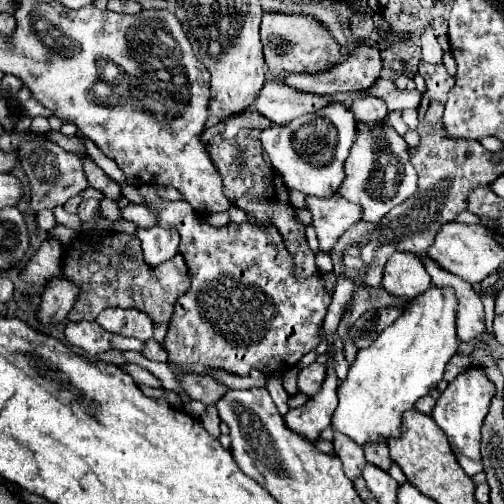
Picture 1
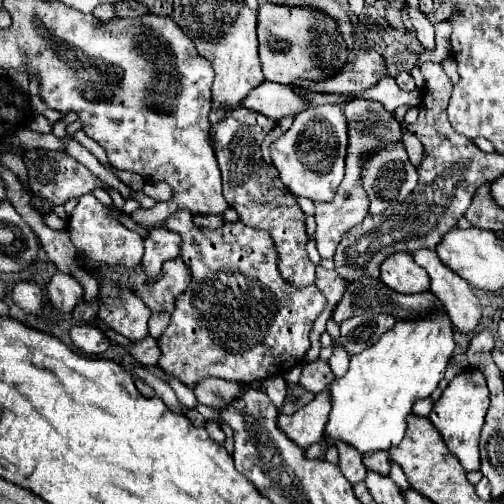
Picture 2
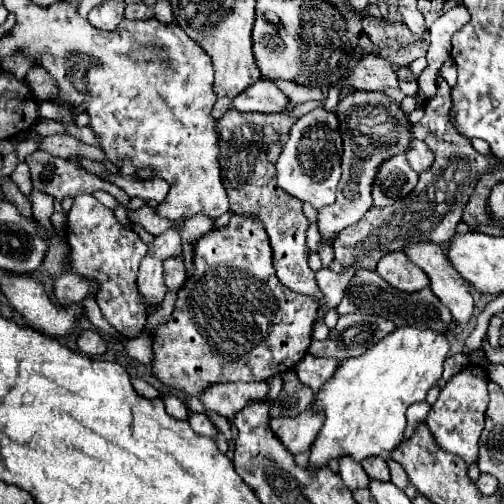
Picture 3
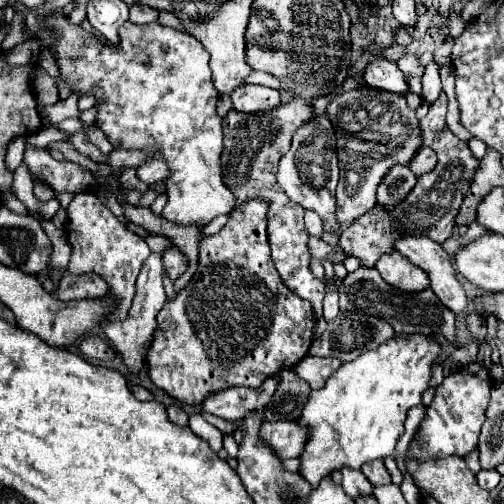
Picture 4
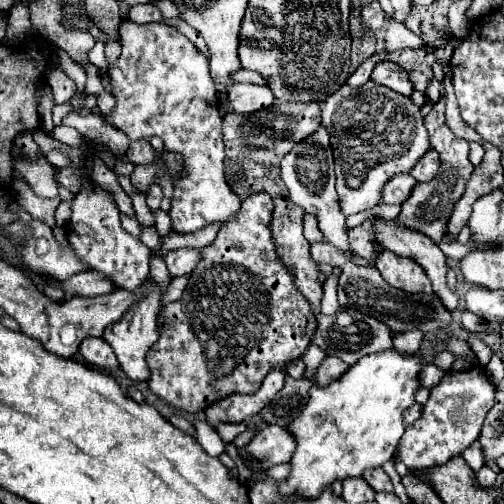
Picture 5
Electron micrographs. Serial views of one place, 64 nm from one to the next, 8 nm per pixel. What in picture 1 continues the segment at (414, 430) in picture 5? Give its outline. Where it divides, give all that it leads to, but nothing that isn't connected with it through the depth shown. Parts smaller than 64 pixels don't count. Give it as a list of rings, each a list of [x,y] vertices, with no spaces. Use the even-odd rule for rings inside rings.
[[[470,366],[468,370],[460,372],[454,382],[448,384],[448,388],[436,400],[436,406],[432,410],[432,418],[446,432],[450,446],[468,476],[474,476],[484,470],[480,454],[480,426],[484,422],[484,416],[488,414],[492,396],[494,396],[494,384],[488,380],[484,370],[480,366]]]

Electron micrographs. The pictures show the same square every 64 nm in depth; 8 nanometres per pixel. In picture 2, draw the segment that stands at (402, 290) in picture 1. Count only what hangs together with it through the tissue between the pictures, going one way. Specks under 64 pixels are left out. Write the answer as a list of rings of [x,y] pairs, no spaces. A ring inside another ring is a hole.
[[[408,252],[388,256],[380,266],[380,280],[400,294],[428,292],[428,274],[412,260]]]

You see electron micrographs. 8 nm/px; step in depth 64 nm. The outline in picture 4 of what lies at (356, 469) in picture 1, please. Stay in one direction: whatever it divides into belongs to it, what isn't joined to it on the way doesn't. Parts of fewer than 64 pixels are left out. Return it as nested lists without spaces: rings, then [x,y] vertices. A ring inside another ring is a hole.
[[[344,468],[342,470],[342,486],[348,496],[358,496],[358,494],[372,494],[372,484],[368,484],[368,478],[362,474],[362,470],[352,470]]]

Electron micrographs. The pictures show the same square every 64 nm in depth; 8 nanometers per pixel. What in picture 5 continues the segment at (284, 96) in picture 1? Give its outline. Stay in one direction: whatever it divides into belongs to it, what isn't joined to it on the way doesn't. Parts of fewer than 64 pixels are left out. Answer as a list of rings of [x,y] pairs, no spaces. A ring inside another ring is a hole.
[[[232,84],[228,88],[228,98],[232,108],[240,114],[270,108],[276,102],[268,86],[254,86],[254,84]]]

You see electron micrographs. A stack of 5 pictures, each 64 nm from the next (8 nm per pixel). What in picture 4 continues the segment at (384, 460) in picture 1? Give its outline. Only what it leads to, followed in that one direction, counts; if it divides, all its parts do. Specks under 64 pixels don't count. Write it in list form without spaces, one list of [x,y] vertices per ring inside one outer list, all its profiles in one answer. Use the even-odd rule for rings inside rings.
[[[374,460],[372,464],[364,464],[362,468],[364,476],[374,484],[374,486],[380,486],[380,484],[390,484],[390,474],[384,466],[382,460]]]

